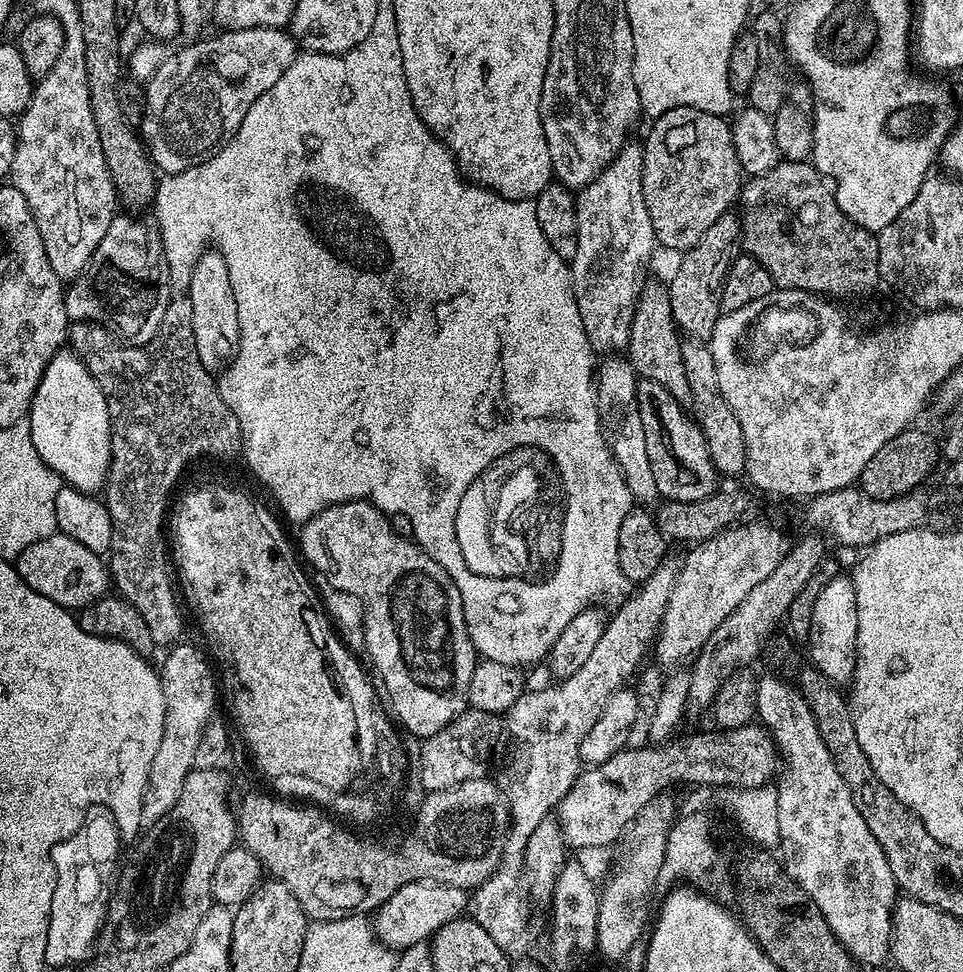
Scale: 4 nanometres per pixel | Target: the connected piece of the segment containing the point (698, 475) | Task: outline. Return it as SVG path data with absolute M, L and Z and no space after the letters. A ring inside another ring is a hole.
M646 379L636 385L636 405L638 414L642 414L642 430L646 430L646 438L654 442L650 451L650 470L654 470L657 493L667 500L690 502L705 500L717 491L718 473L710 458L706 438L685 405L677 402L666 386L658 386L658 382ZM660 464L665 464L665 468Z

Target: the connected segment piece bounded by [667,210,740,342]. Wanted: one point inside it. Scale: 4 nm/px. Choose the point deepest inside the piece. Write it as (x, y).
(696, 289)

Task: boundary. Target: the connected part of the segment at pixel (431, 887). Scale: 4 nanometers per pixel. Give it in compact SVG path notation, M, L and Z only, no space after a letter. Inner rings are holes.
M436 879L415 880L399 888L381 908L376 909L376 936L393 950L406 950L431 939L440 927L461 917L469 904L470 896L465 889L440 883Z

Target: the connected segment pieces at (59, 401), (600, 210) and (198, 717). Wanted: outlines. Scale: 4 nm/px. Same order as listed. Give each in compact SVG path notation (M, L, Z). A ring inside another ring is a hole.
M61 350L48 359L46 370L36 387L32 407L26 417L26 423L32 430L34 450L60 476L67 487L77 488L79 492L96 494L108 483L108 467L112 461L112 435L110 434L110 414L108 400L96 379L86 370L86 366L71 350Z
M629 142L625 144L624 149L610 161L602 171L595 176L587 186L579 189L576 196L576 217L578 218L578 250L574 250L574 258L570 262L572 270L572 289L574 290L574 298L578 302L578 314L582 314L582 324L588 335L588 341L592 343L593 353L612 352L608 354L616 354L619 350L627 349L628 339L630 338L630 322L634 322L634 310L636 309L636 300L640 297L640 289L645 287L644 280L644 264L648 264L652 260L652 251L657 251L658 245L656 235L654 234L654 226L650 222L650 214L646 210L646 202L642 194L642 166L644 165L644 149L639 143Z
M180 642L173 645L167 651L169 653L162 666L159 665L158 668L162 696L167 706L166 722L163 723L162 742L159 743L158 751L154 754L154 759L150 764L150 774L148 775L146 790L143 792L140 825L146 830L154 822L158 822L158 818L164 817L178 800L178 795L182 792L182 785L193 769L194 757L198 752L198 746L201 745L204 732L209 721L215 715L216 678L212 672L212 668L205 656L196 647L184 643Z

